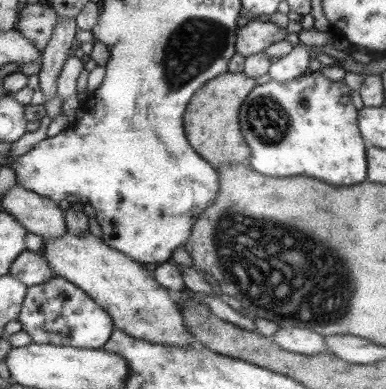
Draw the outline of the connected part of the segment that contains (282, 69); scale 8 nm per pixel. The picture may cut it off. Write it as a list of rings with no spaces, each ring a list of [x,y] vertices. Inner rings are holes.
[[[303,43],[298,44],[287,56],[281,56],[279,60],[271,64],[268,74],[272,81],[285,83],[302,76],[309,68],[311,49],[315,48]]]

